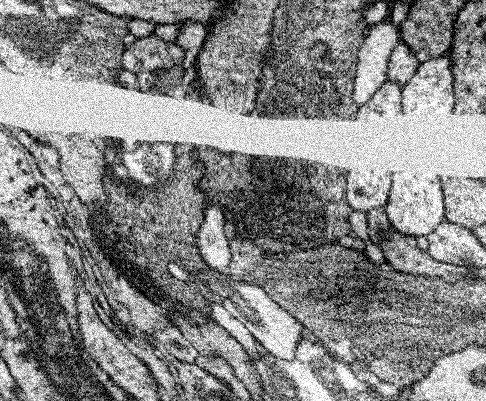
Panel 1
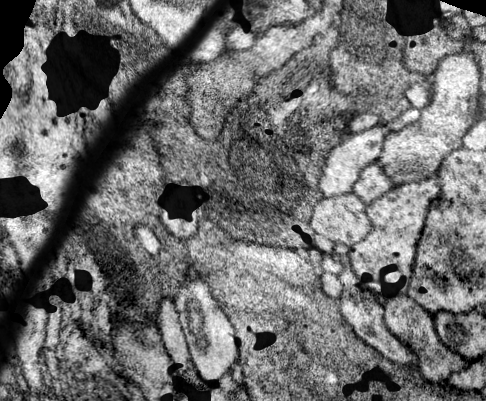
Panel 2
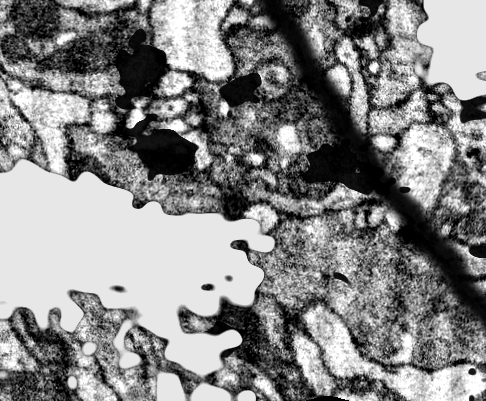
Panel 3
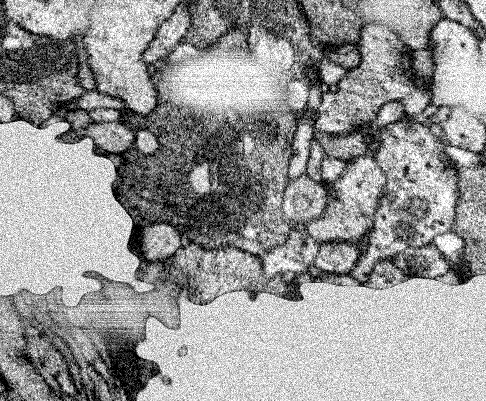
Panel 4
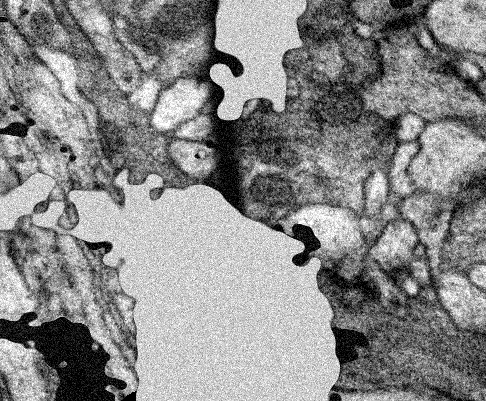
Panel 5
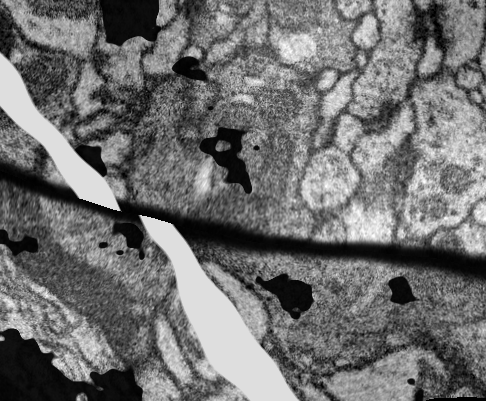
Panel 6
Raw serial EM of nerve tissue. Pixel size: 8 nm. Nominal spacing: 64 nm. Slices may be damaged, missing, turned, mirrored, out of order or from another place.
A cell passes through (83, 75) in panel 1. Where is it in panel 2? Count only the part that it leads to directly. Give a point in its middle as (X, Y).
(101, 30)

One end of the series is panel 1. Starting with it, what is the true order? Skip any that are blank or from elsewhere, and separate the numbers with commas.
1, 2, 6, 4, 3, 5

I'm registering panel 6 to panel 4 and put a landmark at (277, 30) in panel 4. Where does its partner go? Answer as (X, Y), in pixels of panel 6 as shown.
(300, 22)

